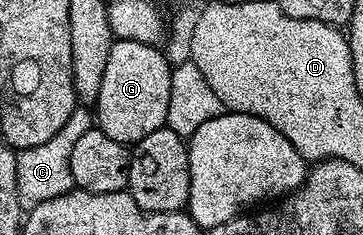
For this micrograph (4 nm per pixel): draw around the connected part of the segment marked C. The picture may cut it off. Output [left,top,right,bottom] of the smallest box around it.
[16,106,92,209]

